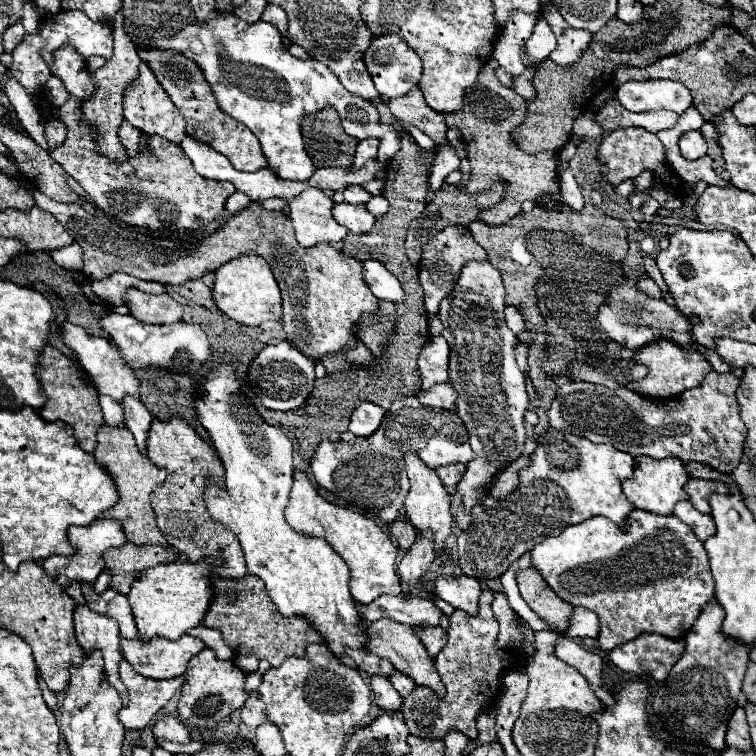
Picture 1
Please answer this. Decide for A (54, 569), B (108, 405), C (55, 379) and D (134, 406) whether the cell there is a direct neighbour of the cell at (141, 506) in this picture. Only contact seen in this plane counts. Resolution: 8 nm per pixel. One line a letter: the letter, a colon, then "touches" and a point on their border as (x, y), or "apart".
A: touches (120, 525)
B: touches (113, 424)
C: touches (96, 437)
D: touches (134, 438)

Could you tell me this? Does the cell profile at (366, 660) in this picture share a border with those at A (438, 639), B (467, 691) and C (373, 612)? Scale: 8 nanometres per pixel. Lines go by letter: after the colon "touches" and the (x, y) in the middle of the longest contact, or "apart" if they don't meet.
A: apart
B: apart
C: apart

